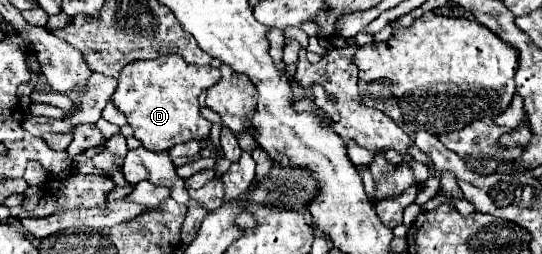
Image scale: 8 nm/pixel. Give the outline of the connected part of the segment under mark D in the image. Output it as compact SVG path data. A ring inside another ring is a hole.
M178 54L138 60L120 72L112 100L116 108L124 112L128 124L134 128L134 138L138 138L146 150L168 152L176 144L210 138L212 124L200 116L198 96L216 84L218 78L218 68L186 64Z

